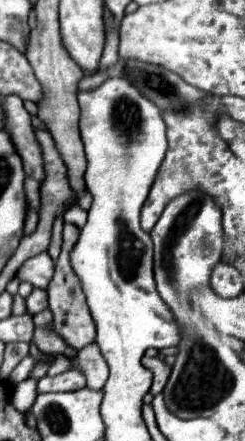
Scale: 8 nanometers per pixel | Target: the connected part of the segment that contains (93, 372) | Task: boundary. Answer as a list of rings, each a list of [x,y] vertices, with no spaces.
[[[91,343],[87,345],[85,349],[81,349],[73,359],[65,357],[65,355],[59,355],[51,367],[49,367],[49,375],[59,375],[67,369],[77,369],[85,375],[87,379],[87,387],[89,389],[103,389],[107,377],[109,377],[109,367],[97,347],[97,343]]]

